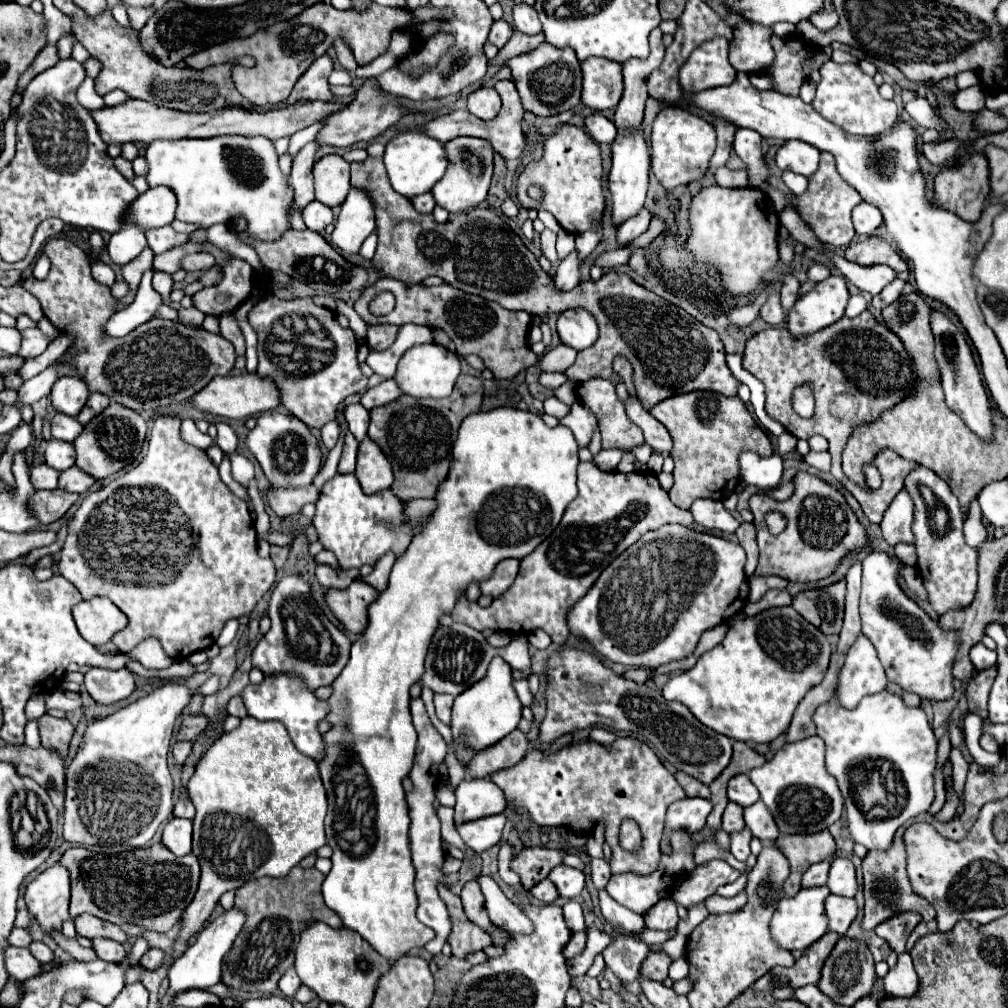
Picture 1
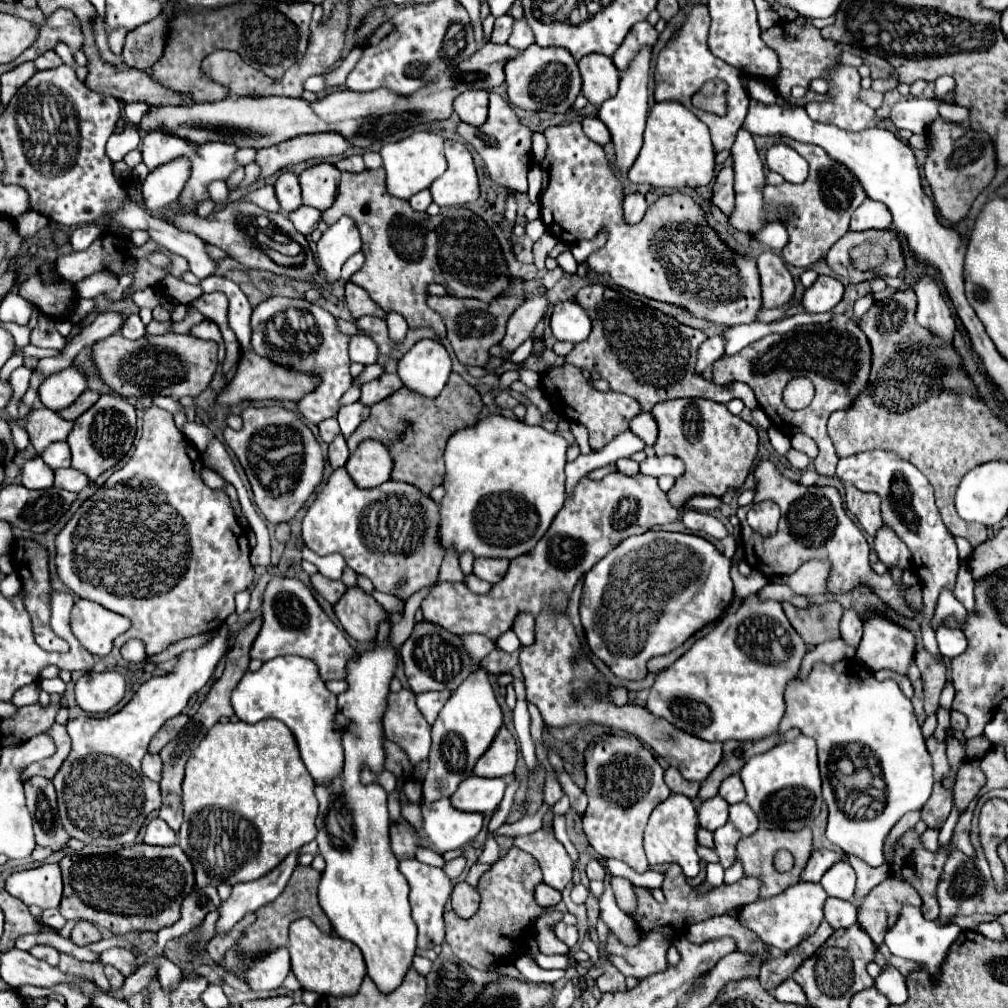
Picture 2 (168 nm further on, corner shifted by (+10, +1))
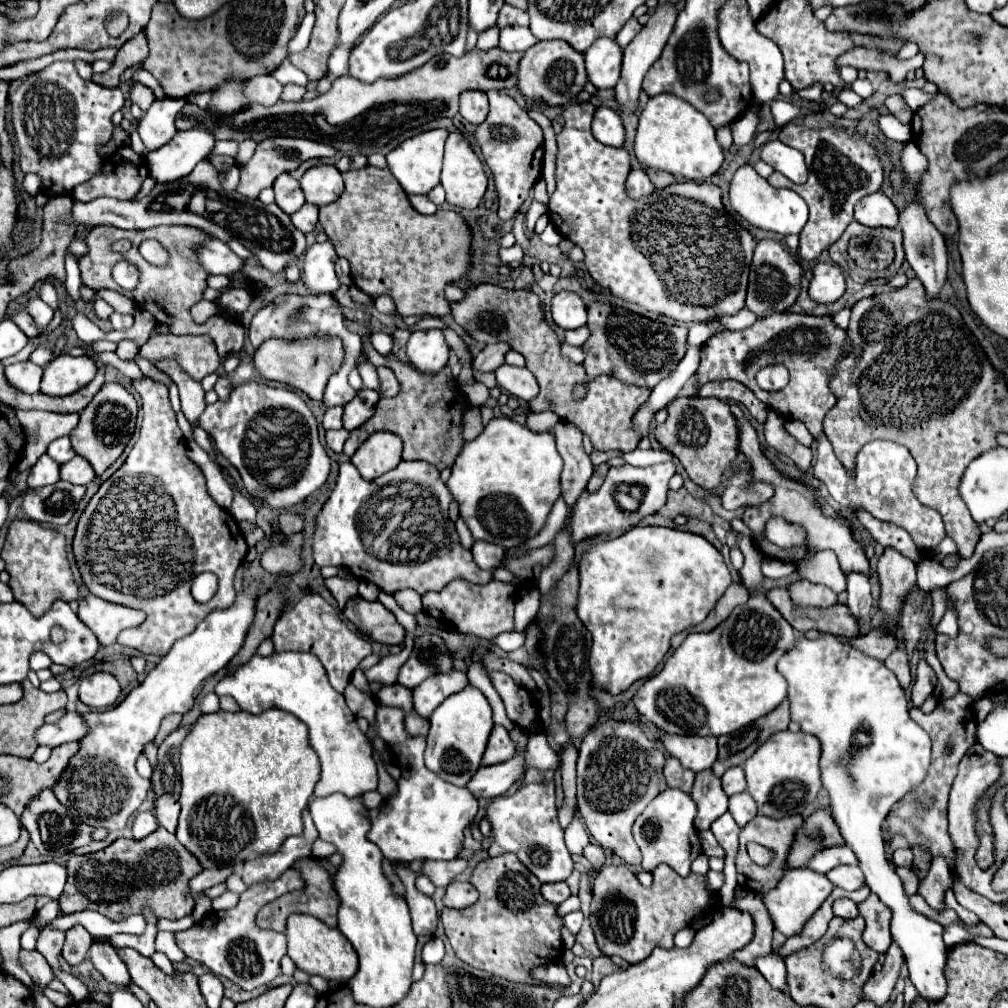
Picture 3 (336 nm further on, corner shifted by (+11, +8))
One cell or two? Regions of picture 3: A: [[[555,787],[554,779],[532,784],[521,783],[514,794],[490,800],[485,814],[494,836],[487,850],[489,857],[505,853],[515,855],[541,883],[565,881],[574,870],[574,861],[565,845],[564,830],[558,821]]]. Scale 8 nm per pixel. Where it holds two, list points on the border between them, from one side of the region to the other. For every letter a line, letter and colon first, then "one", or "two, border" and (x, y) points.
A: one

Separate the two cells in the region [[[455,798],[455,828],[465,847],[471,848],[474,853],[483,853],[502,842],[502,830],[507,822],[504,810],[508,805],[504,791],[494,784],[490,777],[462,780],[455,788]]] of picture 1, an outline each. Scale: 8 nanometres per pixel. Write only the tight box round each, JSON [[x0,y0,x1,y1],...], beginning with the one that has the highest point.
[[455,777,507,823],[455,813,507,853]]

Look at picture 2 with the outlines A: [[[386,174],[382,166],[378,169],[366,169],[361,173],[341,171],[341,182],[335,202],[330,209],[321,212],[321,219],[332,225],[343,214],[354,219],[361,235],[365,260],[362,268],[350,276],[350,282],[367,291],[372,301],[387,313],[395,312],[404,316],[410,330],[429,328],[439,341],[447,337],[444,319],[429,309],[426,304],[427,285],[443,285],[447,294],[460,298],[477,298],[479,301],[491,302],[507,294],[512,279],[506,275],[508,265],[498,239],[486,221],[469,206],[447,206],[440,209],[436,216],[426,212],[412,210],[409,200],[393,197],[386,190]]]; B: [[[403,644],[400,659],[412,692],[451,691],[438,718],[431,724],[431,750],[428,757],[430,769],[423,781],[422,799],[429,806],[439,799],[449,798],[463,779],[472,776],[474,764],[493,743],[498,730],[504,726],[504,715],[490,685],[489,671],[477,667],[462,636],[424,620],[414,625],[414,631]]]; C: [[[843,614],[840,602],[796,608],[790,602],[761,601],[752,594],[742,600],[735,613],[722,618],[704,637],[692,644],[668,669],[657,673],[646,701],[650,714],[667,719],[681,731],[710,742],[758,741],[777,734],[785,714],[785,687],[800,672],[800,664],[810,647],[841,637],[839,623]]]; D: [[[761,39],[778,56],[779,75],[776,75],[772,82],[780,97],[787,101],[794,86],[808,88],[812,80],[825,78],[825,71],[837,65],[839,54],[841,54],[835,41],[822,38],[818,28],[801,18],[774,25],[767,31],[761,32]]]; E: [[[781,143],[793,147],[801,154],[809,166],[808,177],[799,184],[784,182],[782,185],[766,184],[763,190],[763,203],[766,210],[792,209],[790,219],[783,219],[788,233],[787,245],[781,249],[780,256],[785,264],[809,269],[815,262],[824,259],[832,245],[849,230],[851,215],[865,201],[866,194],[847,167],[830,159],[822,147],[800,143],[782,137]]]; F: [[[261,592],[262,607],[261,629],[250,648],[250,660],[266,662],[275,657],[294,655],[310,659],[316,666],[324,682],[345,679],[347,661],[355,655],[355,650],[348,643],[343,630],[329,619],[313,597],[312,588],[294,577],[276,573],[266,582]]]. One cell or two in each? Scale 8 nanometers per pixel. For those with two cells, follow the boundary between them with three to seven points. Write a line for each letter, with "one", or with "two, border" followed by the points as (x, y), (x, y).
A: one
B: two, border (476, 666), (463, 680), (451, 692)
C: two, border (781, 603), (783, 613), (789, 623), (809, 647)
D: one
E: one
F: one

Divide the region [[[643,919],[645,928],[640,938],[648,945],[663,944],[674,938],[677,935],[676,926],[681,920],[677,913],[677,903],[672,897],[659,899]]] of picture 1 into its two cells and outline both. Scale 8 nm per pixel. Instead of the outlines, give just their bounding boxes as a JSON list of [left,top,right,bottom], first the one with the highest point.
[[643,897,681,931],[640,928,677,945]]

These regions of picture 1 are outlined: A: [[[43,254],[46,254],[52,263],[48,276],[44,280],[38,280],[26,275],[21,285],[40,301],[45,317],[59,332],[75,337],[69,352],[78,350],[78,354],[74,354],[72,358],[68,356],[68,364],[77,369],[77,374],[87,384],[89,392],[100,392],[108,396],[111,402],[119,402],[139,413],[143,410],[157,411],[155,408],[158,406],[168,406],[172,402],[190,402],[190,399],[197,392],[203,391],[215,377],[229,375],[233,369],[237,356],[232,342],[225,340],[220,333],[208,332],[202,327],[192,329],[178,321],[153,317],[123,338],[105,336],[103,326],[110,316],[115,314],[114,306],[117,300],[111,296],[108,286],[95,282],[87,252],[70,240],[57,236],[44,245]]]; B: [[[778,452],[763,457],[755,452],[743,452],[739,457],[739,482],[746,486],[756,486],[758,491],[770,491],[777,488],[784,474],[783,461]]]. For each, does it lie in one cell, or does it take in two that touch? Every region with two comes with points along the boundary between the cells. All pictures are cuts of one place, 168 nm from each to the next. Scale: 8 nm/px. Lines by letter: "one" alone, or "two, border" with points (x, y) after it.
A: one
B: one

